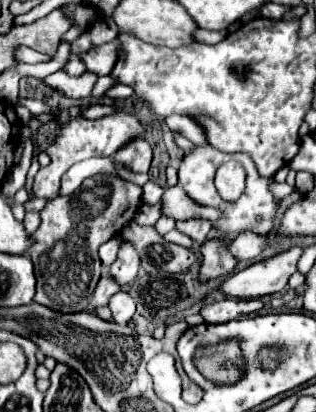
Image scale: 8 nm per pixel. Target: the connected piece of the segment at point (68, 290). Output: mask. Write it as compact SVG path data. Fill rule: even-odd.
M97 174L87 178L73 194L69 196L57 196L47 202L47 206L41 210L41 226L33 234L35 236L35 248L27 252L35 264L35 276L37 276L37 294L35 302L55 308L59 312L81 312L87 308L89 296L95 290L95 284L101 276L101 260L97 256L97 248L119 234L135 216L135 212L141 206L141 186L121 178L121 176L109 176L109 174ZM51 276L57 280L57 288L51 288Z

